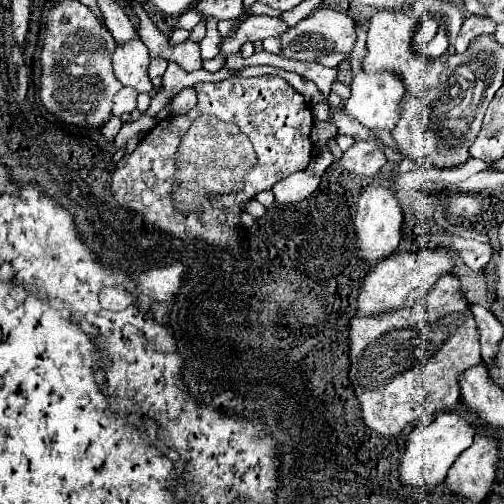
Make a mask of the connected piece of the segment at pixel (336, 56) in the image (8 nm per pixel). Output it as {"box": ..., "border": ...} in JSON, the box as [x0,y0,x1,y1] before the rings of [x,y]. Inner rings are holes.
{"box":[318,52,349,67],"border":[[[333,52],[331,54],[318,58],[318,63],[328,67],[336,67],[340,62],[348,59],[349,57],[349,53]]]}

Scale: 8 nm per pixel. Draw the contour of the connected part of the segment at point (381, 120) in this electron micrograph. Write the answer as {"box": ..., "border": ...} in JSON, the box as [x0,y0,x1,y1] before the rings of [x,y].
{"box":[345,65,405,129],"border":[[[362,65],[353,77],[351,97],[347,99],[345,109],[349,115],[353,115],[367,129],[393,129],[401,117],[403,93],[405,93],[405,85],[397,73],[393,73],[393,71],[365,73]]]}

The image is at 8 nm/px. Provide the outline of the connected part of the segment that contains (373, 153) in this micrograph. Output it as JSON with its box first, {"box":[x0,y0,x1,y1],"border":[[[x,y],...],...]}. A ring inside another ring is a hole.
{"box":[339,141,387,177],"border":[[[357,141],[349,151],[343,153],[339,163],[345,165],[347,171],[373,177],[387,163],[387,157],[375,141]]]}

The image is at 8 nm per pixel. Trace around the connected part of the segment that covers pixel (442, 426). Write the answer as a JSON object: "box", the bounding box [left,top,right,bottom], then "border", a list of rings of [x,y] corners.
{"box":[399,411,475,487],"border":[[[445,411],[439,413],[431,423],[419,425],[413,429],[413,433],[407,439],[407,449],[403,455],[403,461],[399,465],[399,477],[407,487],[417,487],[417,485],[439,485],[445,481],[449,467],[453,461],[473,445],[475,437],[475,425],[469,419],[463,419],[455,411]]]}

